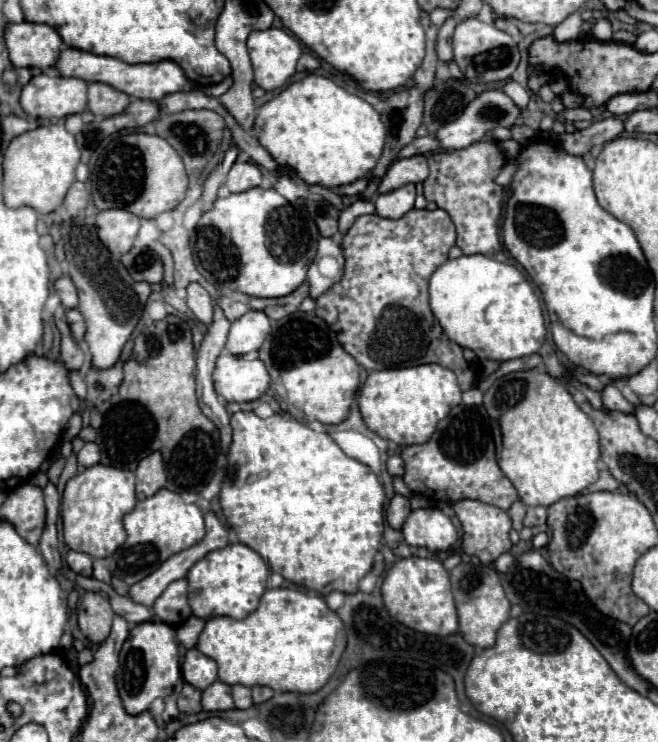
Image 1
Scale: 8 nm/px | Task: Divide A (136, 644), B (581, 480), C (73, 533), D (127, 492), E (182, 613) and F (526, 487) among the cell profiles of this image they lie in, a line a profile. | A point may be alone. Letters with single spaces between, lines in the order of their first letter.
A
B F
C D
E

